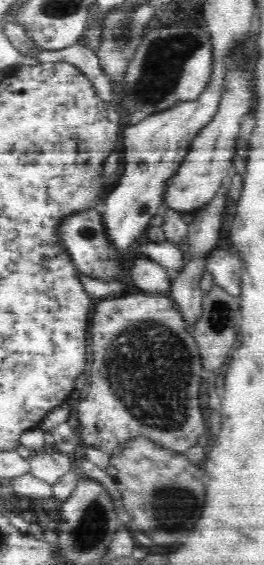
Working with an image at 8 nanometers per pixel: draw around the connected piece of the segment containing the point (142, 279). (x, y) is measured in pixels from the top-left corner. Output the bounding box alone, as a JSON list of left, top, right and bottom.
[130,258,173,294]

